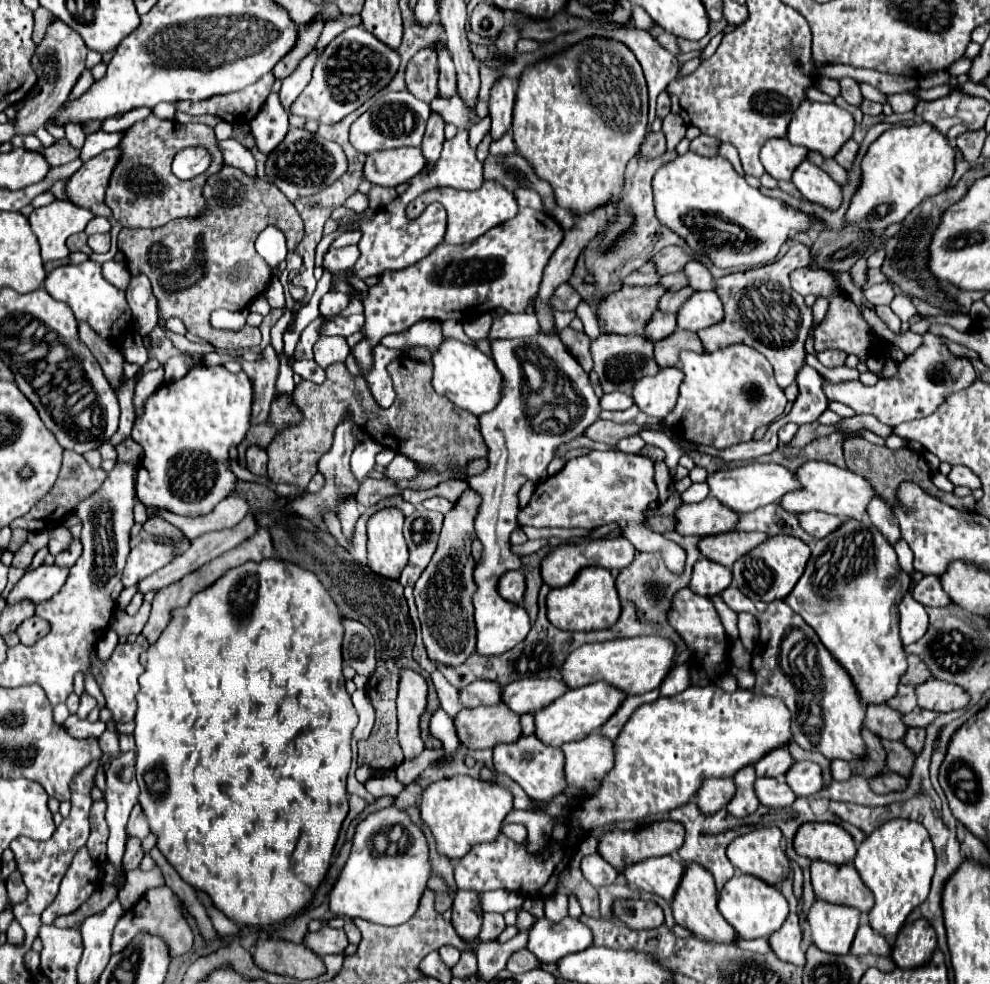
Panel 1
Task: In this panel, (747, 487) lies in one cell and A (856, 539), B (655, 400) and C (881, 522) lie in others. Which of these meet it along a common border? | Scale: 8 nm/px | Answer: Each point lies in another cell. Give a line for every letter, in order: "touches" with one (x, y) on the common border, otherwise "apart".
A: apart
B: apart
C: apart

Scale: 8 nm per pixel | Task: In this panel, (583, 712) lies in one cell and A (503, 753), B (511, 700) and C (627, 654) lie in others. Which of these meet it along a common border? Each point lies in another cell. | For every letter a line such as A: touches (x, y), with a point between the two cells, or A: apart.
A: touches (544, 743)
B: touches (551, 702)
C: touches (600, 681)

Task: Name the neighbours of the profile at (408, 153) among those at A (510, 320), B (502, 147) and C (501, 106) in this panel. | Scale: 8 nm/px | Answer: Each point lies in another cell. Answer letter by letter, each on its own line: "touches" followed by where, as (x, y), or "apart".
A: apart
B: apart
C: apart

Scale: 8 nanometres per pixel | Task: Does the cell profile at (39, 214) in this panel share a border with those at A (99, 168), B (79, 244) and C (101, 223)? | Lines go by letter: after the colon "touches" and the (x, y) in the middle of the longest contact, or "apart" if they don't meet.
A: touches (79, 207)
B: touches (68, 237)
C: touches (88, 223)

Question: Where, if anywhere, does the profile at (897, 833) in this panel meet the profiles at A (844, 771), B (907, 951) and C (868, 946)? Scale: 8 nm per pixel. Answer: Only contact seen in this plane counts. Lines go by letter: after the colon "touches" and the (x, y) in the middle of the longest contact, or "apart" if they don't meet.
A: apart
B: touches (898, 932)
C: touches (876, 931)

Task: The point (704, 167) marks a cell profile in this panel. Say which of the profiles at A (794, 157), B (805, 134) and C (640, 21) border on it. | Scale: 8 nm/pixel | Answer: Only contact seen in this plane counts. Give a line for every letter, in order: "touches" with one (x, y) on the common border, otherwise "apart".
A: apart
B: apart
C: apart

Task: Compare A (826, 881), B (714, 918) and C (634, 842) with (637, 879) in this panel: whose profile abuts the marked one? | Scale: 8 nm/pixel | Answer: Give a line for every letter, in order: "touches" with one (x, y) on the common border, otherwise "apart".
A: apart
B: touches (680, 882)
C: touches (644, 860)

